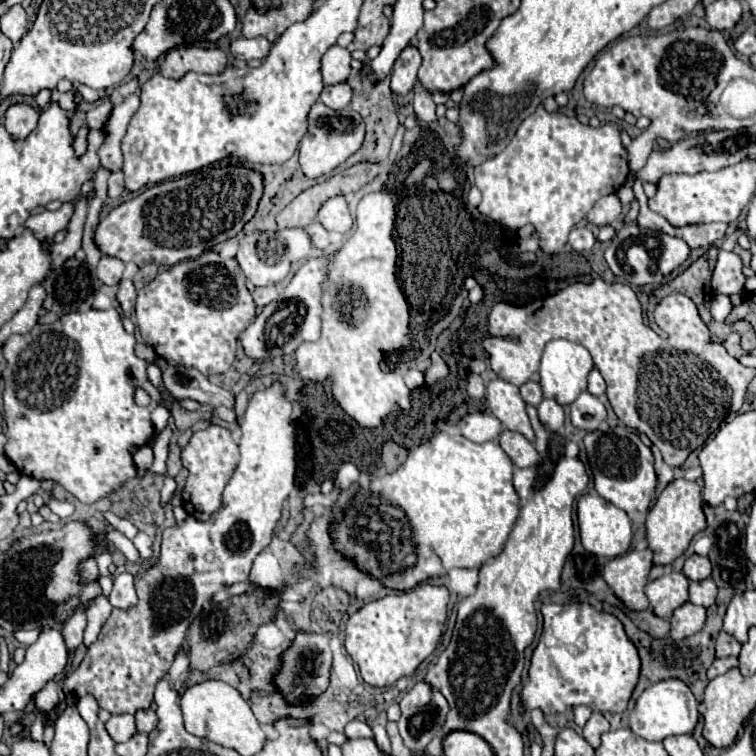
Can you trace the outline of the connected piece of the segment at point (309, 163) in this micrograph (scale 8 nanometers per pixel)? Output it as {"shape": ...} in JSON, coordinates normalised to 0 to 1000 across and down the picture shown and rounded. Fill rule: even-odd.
{"shape":[[[418,135],[407,151],[407,175],[397,185],[397,222],[407,235],[423,235],[455,217],[481,185],[481,159],[474,148],[455,143],[439,146],[426,135]]]}

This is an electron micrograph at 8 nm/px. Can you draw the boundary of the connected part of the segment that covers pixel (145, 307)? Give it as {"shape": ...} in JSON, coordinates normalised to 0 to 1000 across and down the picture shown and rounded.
{"shape":[[[283,331],[270,333],[259,344],[243,344],[225,354],[214,354],[212,362],[183,384],[180,421],[188,450],[206,460],[206,466],[228,481],[243,481],[262,487],[270,497],[299,492],[312,468],[312,450],[317,439],[336,426],[339,402],[325,381],[325,368],[312,341],[291,341]]]}

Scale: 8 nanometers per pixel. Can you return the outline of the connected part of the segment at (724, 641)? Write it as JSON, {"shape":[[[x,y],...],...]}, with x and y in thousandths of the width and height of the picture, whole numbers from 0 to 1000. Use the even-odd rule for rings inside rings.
{"shape":[[[952,836],[947,847],[947,870],[963,870],[979,865],[979,849],[974,849],[966,839]]]}

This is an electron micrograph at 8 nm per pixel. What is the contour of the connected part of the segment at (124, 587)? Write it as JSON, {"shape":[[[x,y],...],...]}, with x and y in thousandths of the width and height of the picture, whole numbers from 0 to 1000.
{"shape":[[[169,757],[153,759],[151,762],[151,778],[148,778],[143,794],[148,802],[164,804],[164,807],[180,802],[183,788],[180,788],[180,778],[177,778],[177,762]]]}

